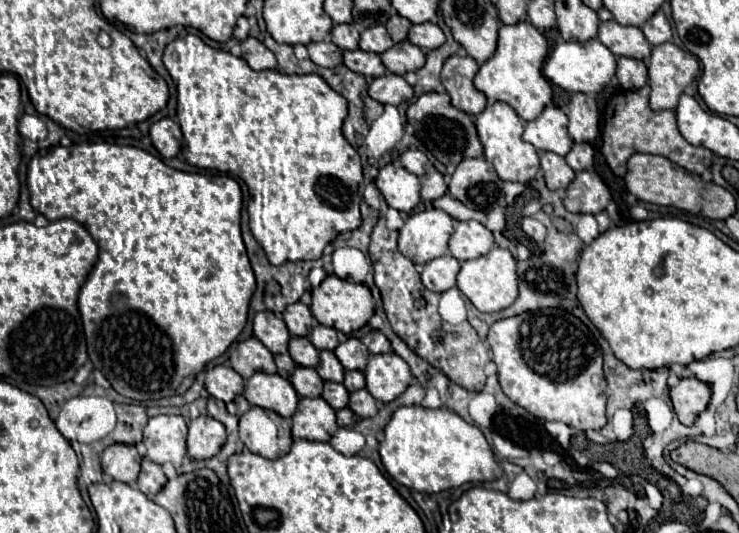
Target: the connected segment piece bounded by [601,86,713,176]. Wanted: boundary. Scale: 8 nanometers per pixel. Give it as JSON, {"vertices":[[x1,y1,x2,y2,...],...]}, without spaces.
{"vertices":[[645,86,637,92,623,92,607,104,605,118,603,118,603,148,601,148,601,152,603,152,609,168,617,176,625,176,627,160,637,152,665,156,671,162,683,166,685,170,689,170,693,174,703,174,705,170,709,170,711,158,713,158,711,150,707,150,703,146,693,146,681,136,673,110,653,112,649,108,649,86]]}

